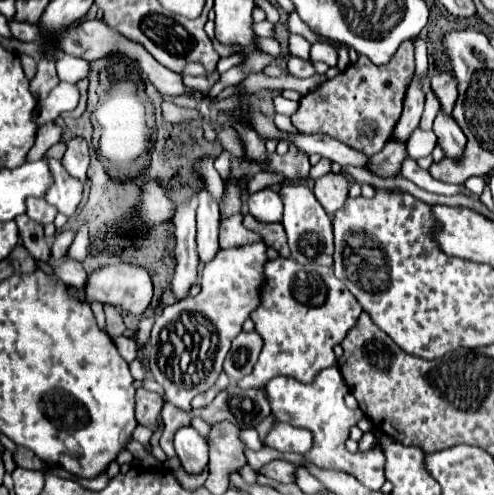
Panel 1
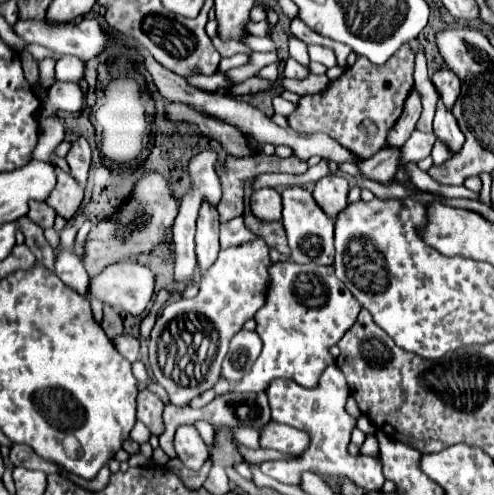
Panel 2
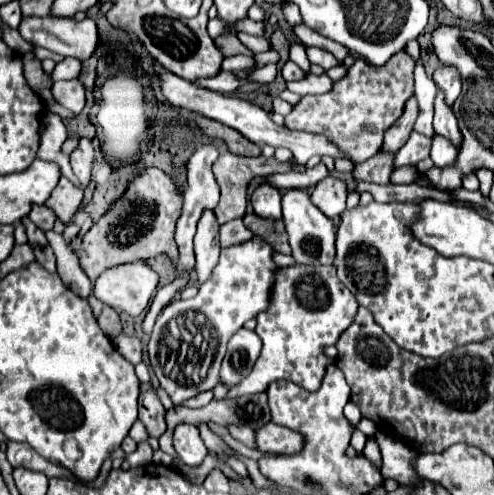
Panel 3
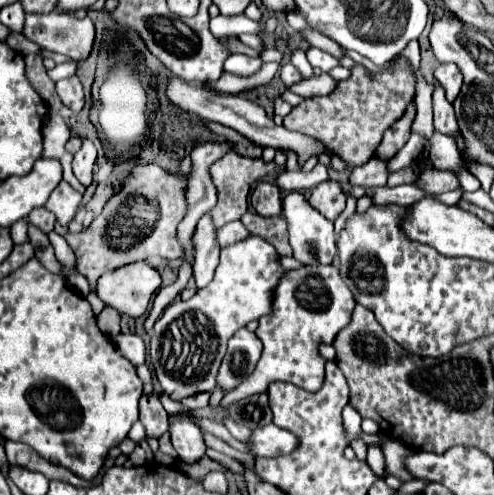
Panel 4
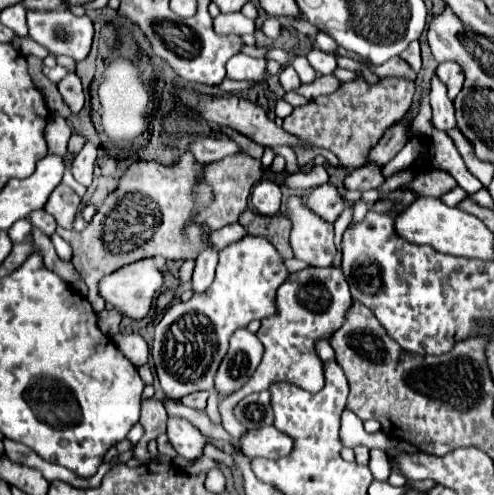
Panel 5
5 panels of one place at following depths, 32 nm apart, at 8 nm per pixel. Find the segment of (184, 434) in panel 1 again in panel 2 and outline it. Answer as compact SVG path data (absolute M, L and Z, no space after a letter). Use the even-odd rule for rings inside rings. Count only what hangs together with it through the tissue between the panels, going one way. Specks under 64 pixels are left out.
M180 426L174 436L174 448L182 464L190 470L200 470L208 460L208 446L194 426Z

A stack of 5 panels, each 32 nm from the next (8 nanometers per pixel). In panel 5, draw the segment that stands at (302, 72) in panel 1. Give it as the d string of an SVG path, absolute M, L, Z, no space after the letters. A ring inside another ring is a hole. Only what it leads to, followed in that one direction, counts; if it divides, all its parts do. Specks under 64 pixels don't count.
M292 64L282 66L282 70L280 70L280 84L284 86L286 92L296 90L300 86L300 78L298 78L298 74L296 74L296 70L294 70Z

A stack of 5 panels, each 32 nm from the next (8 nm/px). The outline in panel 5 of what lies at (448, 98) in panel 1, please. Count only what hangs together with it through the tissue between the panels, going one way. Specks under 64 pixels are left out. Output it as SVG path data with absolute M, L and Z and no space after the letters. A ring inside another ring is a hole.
M444 62L436 68L436 76L446 84L448 88L448 98L454 100L464 84L464 74L462 74L462 68L456 64L456 62Z

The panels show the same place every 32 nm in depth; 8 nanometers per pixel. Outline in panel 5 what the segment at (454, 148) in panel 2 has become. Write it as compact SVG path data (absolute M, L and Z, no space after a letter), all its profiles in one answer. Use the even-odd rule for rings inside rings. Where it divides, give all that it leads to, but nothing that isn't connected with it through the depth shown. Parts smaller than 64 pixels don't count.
M436 76L432 78L432 92L430 92L430 104L432 104L432 122L434 128L442 130L442 132L450 132L456 128L456 118L454 118L454 106L446 96L446 88L444 84L440 84L440 80L436 80Z

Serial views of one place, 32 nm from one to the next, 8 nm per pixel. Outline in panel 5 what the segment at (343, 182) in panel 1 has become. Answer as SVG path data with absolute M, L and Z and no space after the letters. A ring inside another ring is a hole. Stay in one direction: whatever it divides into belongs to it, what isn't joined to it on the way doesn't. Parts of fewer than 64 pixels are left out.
M326 182L326 184L316 186L316 188L312 190L312 194L308 196L308 206L310 206L314 212L318 212L318 216L322 216L324 220L334 222L334 220L340 216L340 212L344 210L346 202L344 202L344 198L340 196L338 188L336 188L334 184Z

